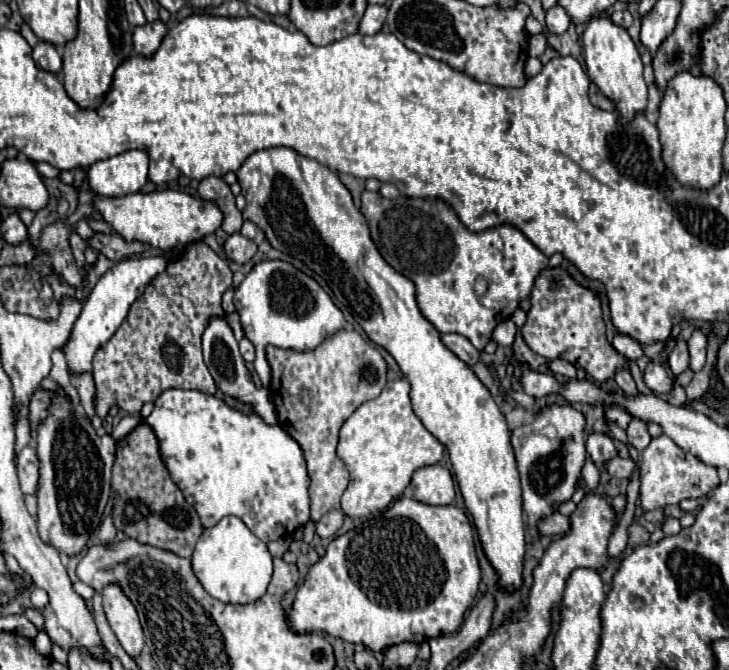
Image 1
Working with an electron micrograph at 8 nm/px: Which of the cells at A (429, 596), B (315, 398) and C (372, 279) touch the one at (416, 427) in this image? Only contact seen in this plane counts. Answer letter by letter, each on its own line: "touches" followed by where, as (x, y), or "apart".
A: touches (381, 511)
B: touches (338, 440)
C: touches (419, 418)

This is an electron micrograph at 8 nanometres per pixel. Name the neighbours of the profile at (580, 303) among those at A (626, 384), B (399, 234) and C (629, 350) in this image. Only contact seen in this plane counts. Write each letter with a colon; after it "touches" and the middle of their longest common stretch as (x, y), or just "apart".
A: touches (618, 370)
B: touches (535, 280)
C: touches (619, 352)

